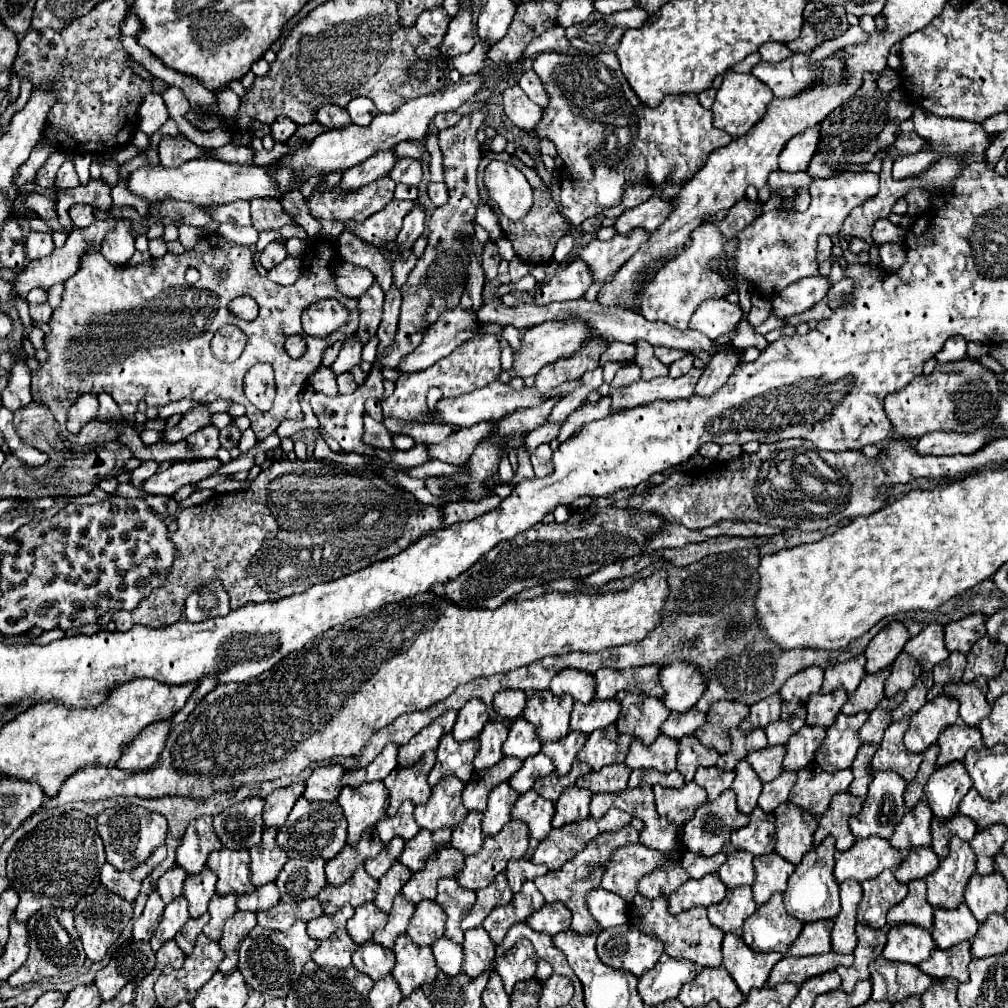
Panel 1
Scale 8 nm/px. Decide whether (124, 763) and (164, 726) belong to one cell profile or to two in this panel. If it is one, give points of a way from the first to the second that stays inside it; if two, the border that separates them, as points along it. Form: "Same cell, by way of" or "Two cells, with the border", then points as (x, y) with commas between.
Same cell, by way of (132, 753)

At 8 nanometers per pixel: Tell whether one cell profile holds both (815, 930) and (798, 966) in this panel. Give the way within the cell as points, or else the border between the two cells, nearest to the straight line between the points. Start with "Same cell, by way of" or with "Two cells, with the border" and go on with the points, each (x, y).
Two cells, with the border (788, 954), (794, 957), (805, 957), (812, 955), (821, 955), (832, 951)

